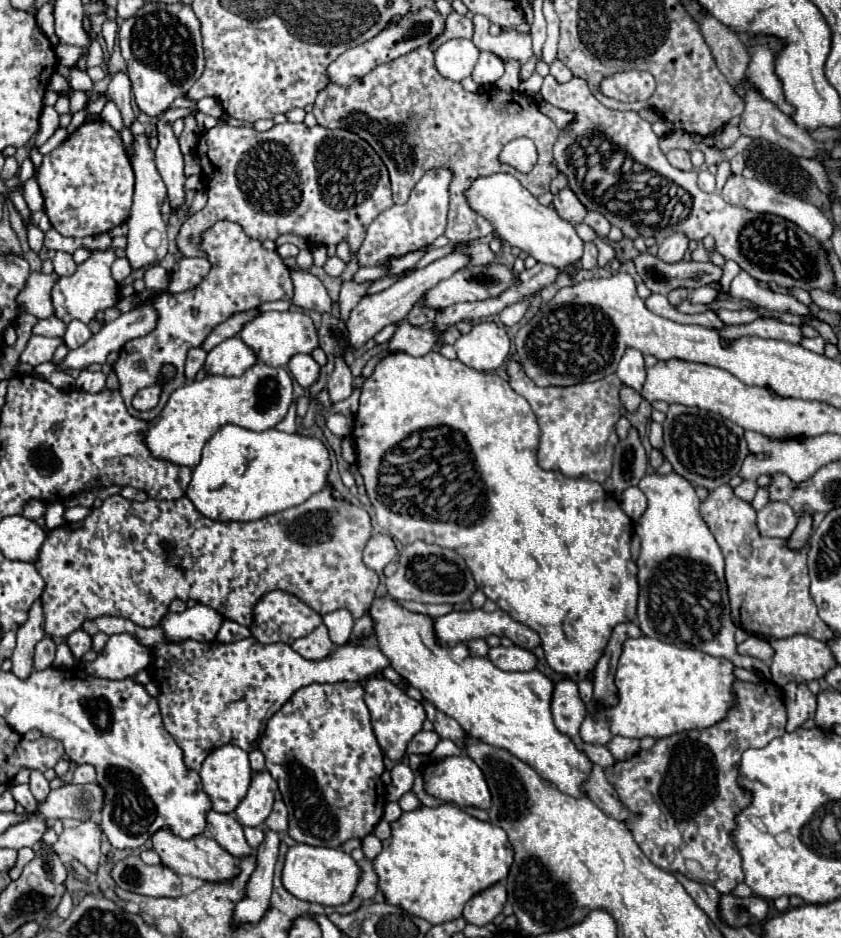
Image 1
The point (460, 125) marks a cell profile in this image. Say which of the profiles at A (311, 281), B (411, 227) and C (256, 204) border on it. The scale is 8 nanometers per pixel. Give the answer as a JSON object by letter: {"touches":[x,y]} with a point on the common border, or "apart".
{"A":"apart","B":{"touches":[448,191]},"C":{"touches":[370,147]}}

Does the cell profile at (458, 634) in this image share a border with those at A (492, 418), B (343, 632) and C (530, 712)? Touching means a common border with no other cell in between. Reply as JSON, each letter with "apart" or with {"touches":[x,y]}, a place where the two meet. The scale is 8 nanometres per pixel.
{"A":{"touches":[511,617]},"B":"apart","C":{"touches":[438,639]}}

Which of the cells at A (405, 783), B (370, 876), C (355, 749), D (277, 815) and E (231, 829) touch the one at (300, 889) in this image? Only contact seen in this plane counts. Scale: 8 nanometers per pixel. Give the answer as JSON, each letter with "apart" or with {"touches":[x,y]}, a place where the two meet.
{"A":"apart","B":{"touches":[358,878]},"C":{"touches":[317,845]},"D":"apart","E":"apart"}

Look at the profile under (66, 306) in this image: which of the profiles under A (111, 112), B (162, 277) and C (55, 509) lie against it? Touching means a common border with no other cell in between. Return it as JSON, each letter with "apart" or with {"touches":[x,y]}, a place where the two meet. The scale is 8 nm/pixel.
{"A":"apart","B":"apart","C":"apart"}

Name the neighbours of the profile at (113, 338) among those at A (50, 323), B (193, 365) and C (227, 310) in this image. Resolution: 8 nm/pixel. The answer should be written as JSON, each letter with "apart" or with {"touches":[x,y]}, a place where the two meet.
{"A":"apart","B":"apart","C":{"touches":[148,332]}}

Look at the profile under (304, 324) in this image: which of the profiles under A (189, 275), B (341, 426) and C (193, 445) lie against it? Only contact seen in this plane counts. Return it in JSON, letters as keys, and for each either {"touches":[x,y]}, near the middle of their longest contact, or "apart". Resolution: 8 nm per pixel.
{"A":"apart","B":"apart","C":{"touches":[271,365]}}

